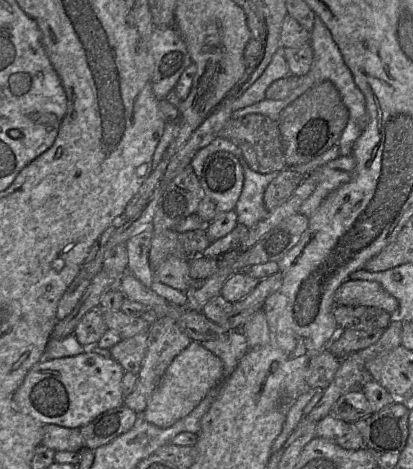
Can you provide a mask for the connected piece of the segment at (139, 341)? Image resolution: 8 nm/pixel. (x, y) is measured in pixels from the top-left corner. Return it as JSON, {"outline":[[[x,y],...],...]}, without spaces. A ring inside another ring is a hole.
{"outline":[[[140,333],[131,338],[121,339],[110,348],[111,357],[117,361],[125,372],[137,376],[147,350],[148,333]]]}

